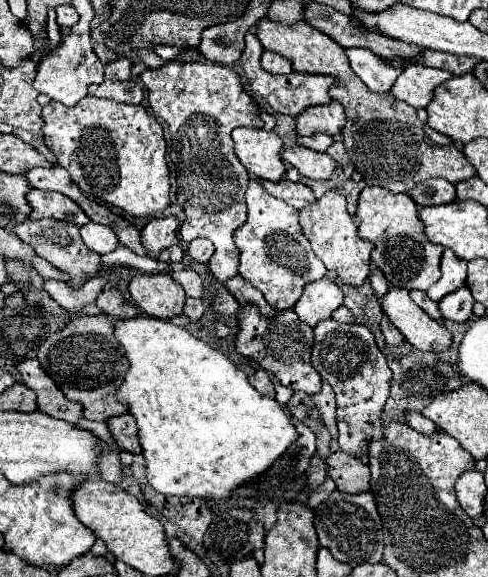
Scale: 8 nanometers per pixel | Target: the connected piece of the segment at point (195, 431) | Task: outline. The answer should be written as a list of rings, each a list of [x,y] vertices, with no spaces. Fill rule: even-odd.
[[[137,315],[137,317],[133,317],[133,319],[117,319],[117,321],[113,323],[113,327],[115,327],[115,337],[117,337],[117,341],[121,343],[121,347],[123,347],[123,351],[125,351],[125,357],[127,357],[127,361],[129,361],[129,371],[127,371],[121,387],[117,389],[117,399],[119,399],[121,403],[129,405],[129,413],[131,413],[131,415],[135,417],[135,421],[137,421],[139,441],[141,441],[141,449],[143,449],[143,457],[145,457],[147,483],[149,483],[157,493],[163,493],[163,495],[185,495],[185,497],[201,497],[201,499],[203,499],[203,497],[209,497],[209,499],[217,499],[217,501],[231,501],[235,507],[255,511],[255,513],[257,513],[255,517],[257,517],[259,521],[261,521],[261,517],[263,517],[265,529],[271,529],[273,523],[277,521],[277,519],[275,519],[275,511],[277,511],[279,501],[281,501],[281,499],[295,499],[295,497],[301,493],[301,489],[305,488],[304,475],[301,477],[300,482],[298,482],[299,479],[287,481],[287,483],[285,483],[283,487],[279,487],[273,495],[263,497],[263,501],[257,501],[257,497],[249,497],[249,495],[239,497],[233,494],[233,489],[239,487],[239,485],[243,485],[243,483],[247,483],[247,481],[251,481],[255,475],[263,473],[265,469],[269,469],[271,463],[273,463],[279,455],[283,455],[285,449],[297,439],[297,431],[295,431],[295,427],[293,427],[293,423],[291,423],[291,417],[281,409],[281,405],[279,405],[275,399],[269,399],[269,397],[261,395],[261,393],[247,381],[247,375],[245,375],[233,361],[229,361],[221,351],[215,351],[213,347],[209,347],[209,345],[203,343],[201,339],[193,337],[187,329],[175,327],[175,325],[169,323],[169,321],[151,319],[151,317],[147,317],[147,315]]]

